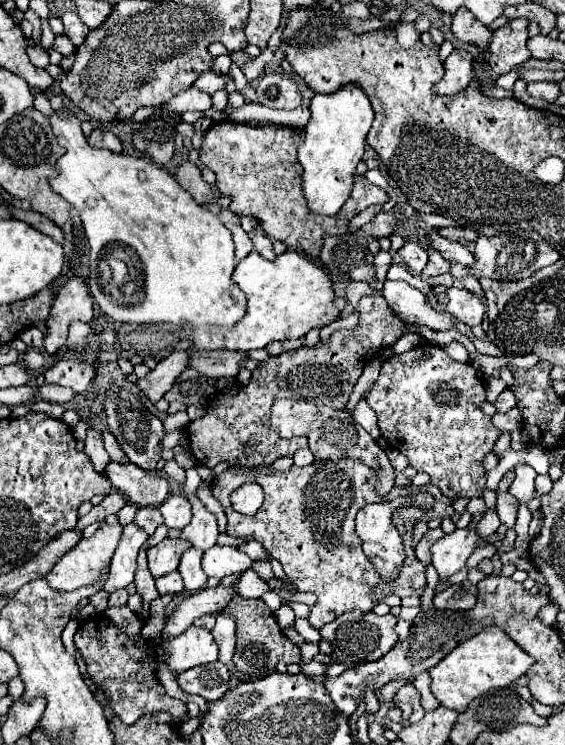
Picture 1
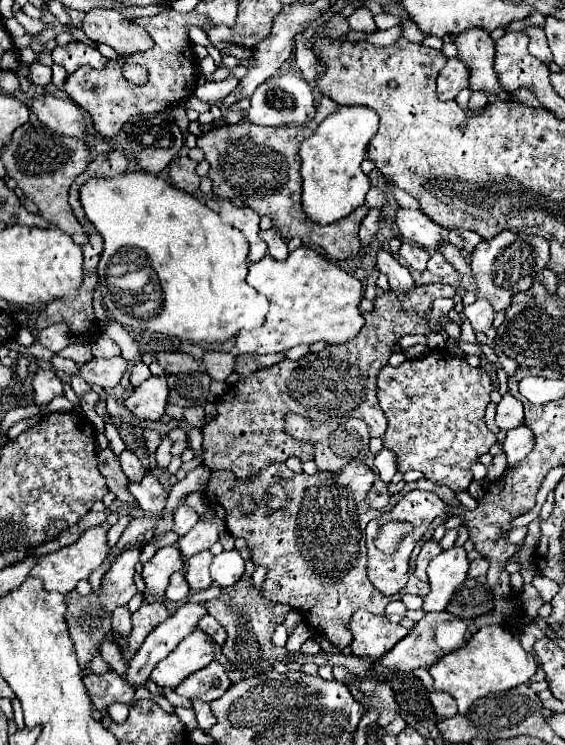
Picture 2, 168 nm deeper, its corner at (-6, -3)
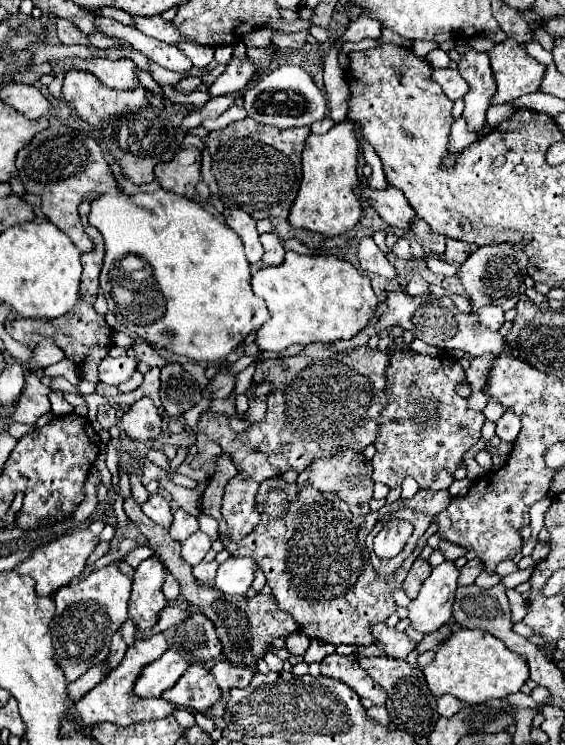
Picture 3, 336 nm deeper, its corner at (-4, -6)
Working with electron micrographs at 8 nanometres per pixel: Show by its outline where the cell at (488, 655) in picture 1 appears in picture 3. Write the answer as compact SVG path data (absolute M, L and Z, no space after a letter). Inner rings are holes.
M457 630L439 648L429 666L423 668L425 680L435 696L451 694L465 704L479 704L519 692L529 678L527 660L513 654L499 638L483 630Z

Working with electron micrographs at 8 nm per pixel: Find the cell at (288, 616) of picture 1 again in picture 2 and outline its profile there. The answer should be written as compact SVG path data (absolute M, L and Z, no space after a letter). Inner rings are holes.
M299 623L297 625L297 631L293 633L293 635L289 635L289 639L287 639L287 651L293 651L293 653L299 653L299 647L311 637L313 633L311 633L311 629L309 629L309 625L305 625L305 623Z

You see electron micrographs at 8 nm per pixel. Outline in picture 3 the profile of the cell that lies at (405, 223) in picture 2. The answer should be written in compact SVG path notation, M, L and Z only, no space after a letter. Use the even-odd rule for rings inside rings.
M369 186L359 188L361 198L367 198L371 206L379 212L379 216L393 228L407 232L415 220L415 210L405 200L403 192L387 186L387 190L373 190Z

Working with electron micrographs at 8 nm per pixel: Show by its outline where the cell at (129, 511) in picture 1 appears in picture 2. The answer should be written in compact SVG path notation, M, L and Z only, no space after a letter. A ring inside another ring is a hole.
M125 515L125 517L119 517L119 521L107 531L107 545L111 547L111 543L117 543L119 541L119 537L123 535L123 531L127 529L127 525L129 525L129 521L131 521L133 517L131 515Z

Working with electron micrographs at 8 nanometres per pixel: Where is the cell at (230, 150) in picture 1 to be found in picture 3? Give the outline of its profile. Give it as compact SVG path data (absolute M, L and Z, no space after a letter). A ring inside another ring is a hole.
M253 118L231 122L223 132L209 132L203 138L203 166L201 174L211 194L215 194L225 208L239 208L257 220L271 220L273 232L281 240L297 238L309 250L321 250L327 236L307 230L297 230L289 224L287 216L297 198L301 182L301 150L311 128L277 130L257 124Z

